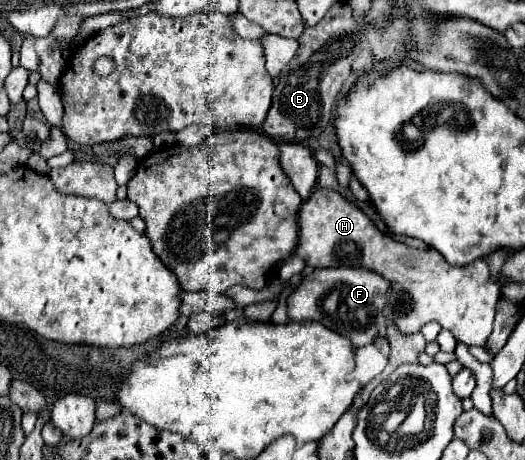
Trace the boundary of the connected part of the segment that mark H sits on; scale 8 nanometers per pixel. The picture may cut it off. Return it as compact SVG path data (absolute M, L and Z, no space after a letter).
M313 189L307 201L297 211L299 241L295 255L315 269L323 267L363 267L387 277L395 283L399 305L387 305L385 315L403 333L417 333L425 323L437 321L465 345L485 345L491 335L495 307L501 289L489 281L487 263L483 259L471 265L449 265L433 249L411 249L383 235L371 219L355 205L345 201L333 189Z

